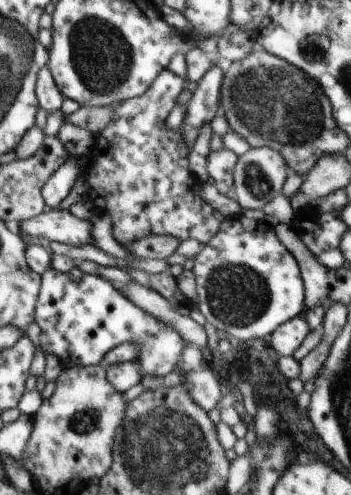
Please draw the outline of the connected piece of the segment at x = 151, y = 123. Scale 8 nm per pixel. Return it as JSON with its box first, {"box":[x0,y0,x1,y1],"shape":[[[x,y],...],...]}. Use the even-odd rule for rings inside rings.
{"box":[84,69,221,246],"shape":[[[165,69],[153,80],[151,86],[149,86],[149,90],[147,90],[145,94],[116,103],[115,108],[113,108],[113,122],[111,122],[107,128],[101,130],[99,136],[96,137],[96,144],[87,155],[87,158],[89,158],[91,164],[93,164],[93,168],[85,173],[87,184],[89,184],[89,190],[87,190],[87,195],[84,200],[90,202],[98,213],[105,214],[105,216],[111,218],[111,222],[113,222],[113,226],[111,227],[112,235],[120,245],[125,246],[125,244],[131,244],[133,240],[139,240],[149,235],[173,236],[173,238],[177,238],[179,242],[183,242],[184,240],[196,240],[204,245],[219,232],[221,221],[217,220],[217,217],[214,215],[215,210],[213,207],[201,198],[203,183],[199,181],[194,173],[191,173],[191,170],[189,170],[189,146],[185,144],[185,140],[183,140],[180,131],[167,128],[167,117],[171,114],[173,108],[175,108],[177,98],[179,98],[179,94],[181,94],[186,84],[186,80],[183,80],[180,76],[169,71],[169,69]]]}

